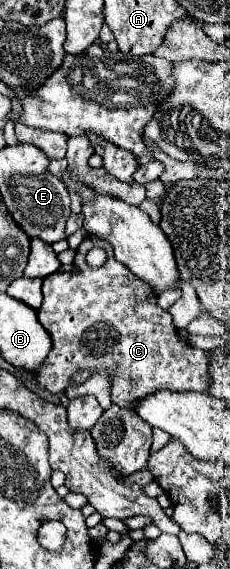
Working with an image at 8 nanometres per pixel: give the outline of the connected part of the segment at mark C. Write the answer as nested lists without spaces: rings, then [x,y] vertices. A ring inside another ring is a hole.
[[[87,236],[77,248],[73,266],[75,272],[43,278],[43,304],[37,318],[51,336],[51,350],[35,372],[41,386],[59,394],[75,372],[89,368],[93,372],[111,370],[111,400],[123,408],[135,408],[137,400],[155,390],[207,392],[207,352],[179,340],[171,314],[159,308],[155,292],[115,260],[105,240]],[[95,246],[107,252],[107,262],[101,268],[91,268],[85,262],[87,252]]]

